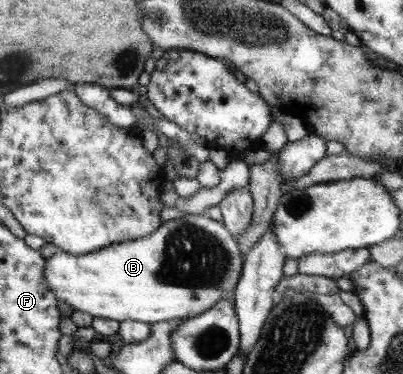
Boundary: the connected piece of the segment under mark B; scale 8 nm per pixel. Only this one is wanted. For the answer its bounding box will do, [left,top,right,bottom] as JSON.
[43,213,245,325]

